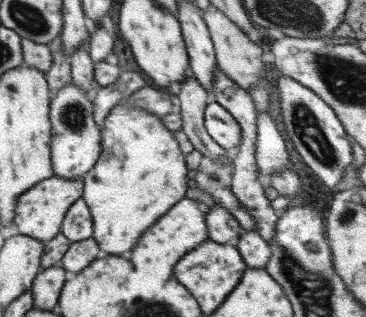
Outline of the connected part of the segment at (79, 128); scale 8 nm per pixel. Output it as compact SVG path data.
M70 82L50 96L48 108L49 132L51 132L49 156L51 156L53 176L65 180L83 179L83 175L93 168L99 155L99 133L93 121L91 98Z

